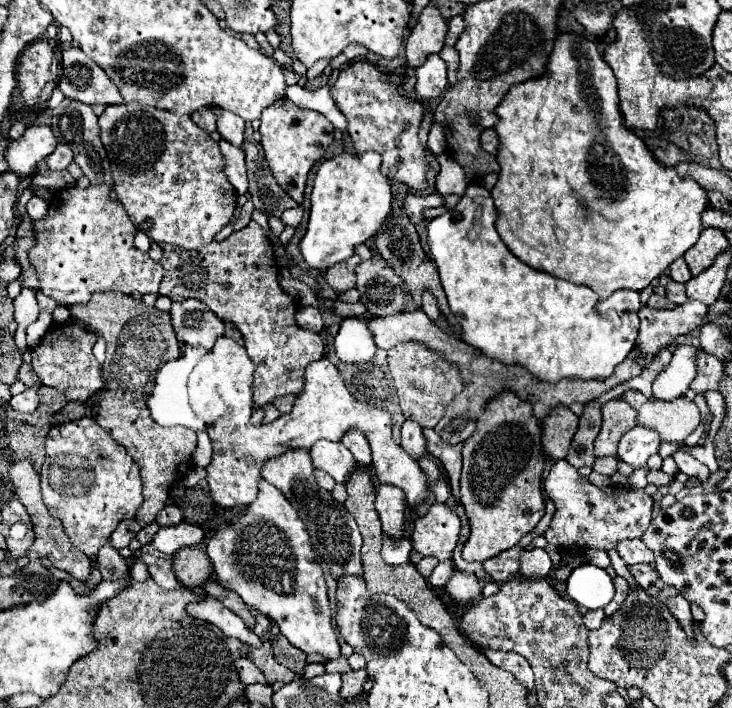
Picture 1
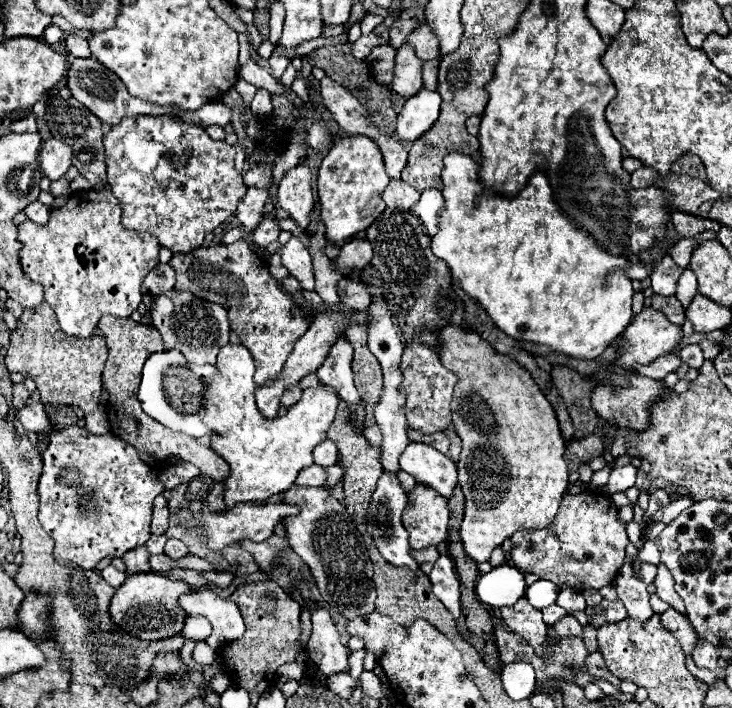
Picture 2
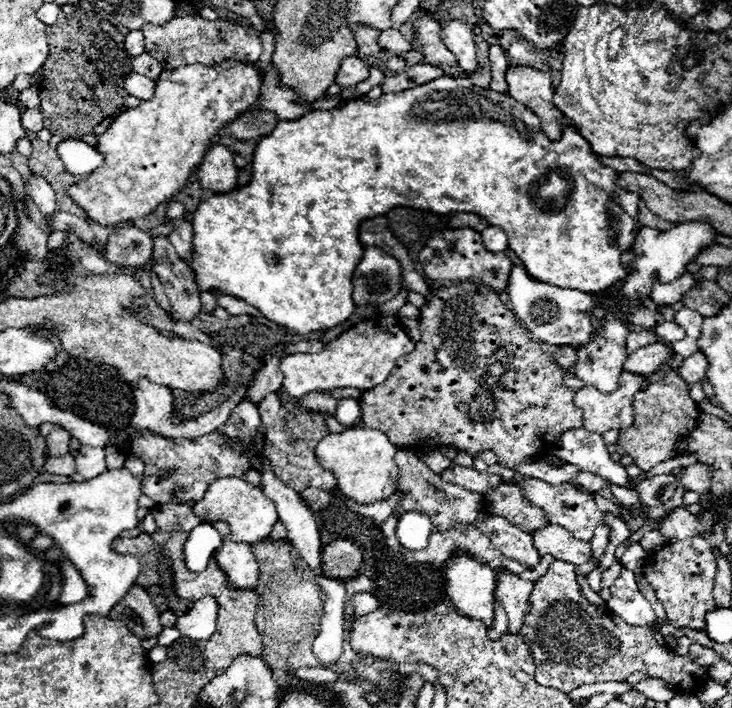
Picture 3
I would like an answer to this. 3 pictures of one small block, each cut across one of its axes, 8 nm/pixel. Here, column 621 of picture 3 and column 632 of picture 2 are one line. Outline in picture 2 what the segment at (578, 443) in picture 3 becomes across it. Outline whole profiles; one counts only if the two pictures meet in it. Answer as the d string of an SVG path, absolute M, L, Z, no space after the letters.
M632 464L614 466L612 472L610 472L610 480L608 480L606 492L608 494L616 494L616 492L624 492L624 490L632 488L636 484L636 474L638 474L638 468L632 466Z

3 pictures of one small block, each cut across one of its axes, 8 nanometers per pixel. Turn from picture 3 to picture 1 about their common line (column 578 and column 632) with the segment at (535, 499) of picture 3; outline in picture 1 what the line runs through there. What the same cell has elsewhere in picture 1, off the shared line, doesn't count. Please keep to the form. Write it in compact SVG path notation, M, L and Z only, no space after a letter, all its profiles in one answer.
M558 460L552 466L544 480L544 490L556 506L554 518L548 530L544 530L544 538L548 544L558 548L596 548L610 552L620 540L640 538L652 520L652 496L648 496L644 490L618 486L598 488L590 484L588 478L580 476L566 460Z

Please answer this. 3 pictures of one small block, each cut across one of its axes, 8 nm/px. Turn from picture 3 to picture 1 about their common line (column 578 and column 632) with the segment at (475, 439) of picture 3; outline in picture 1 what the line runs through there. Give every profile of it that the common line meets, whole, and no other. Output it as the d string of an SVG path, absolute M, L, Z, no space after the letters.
M610 400L602 406L602 428L594 440L596 458L616 456L616 448L624 432L636 426L636 410L622 400Z

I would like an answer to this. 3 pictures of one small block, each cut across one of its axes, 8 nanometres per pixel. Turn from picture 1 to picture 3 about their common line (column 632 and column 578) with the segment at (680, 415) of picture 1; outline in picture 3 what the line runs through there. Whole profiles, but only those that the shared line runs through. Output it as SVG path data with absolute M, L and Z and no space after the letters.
M622 372L618 388L608 394L584 386L574 394L574 404L584 412L584 428L590 432L606 432L614 428L626 430L634 420L632 398L644 388L646 378L632 376L630 372Z

